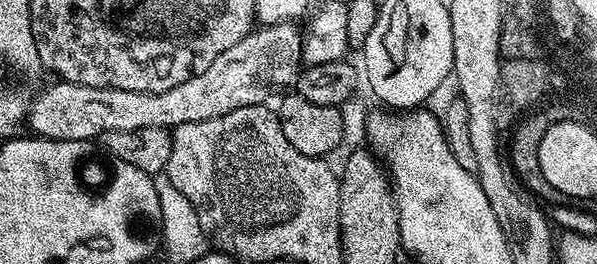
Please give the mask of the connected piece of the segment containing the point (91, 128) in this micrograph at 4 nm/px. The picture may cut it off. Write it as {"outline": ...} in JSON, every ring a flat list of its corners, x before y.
{"outline":[[281,21,275,25,262,25,255,28,247,37,240,39,240,43,228,47,224,55,216,55,216,59,212,59,212,64,205,71,200,71,200,75,192,75,192,79,159,93,88,87,61,79,55,80,53,82,55,85,48,86,35,101,33,98,29,102,29,132,48,141,88,141,101,138,104,133,136,131,144,127,160,127,173,131,178,125,204,123,204,119,216,119,220,115,228,115,228,111,240,111,240,107,266,105,273,93,281,94,287,87,293,86,303,68,304,33,303,30,298,30,298,27,297,24]]}

